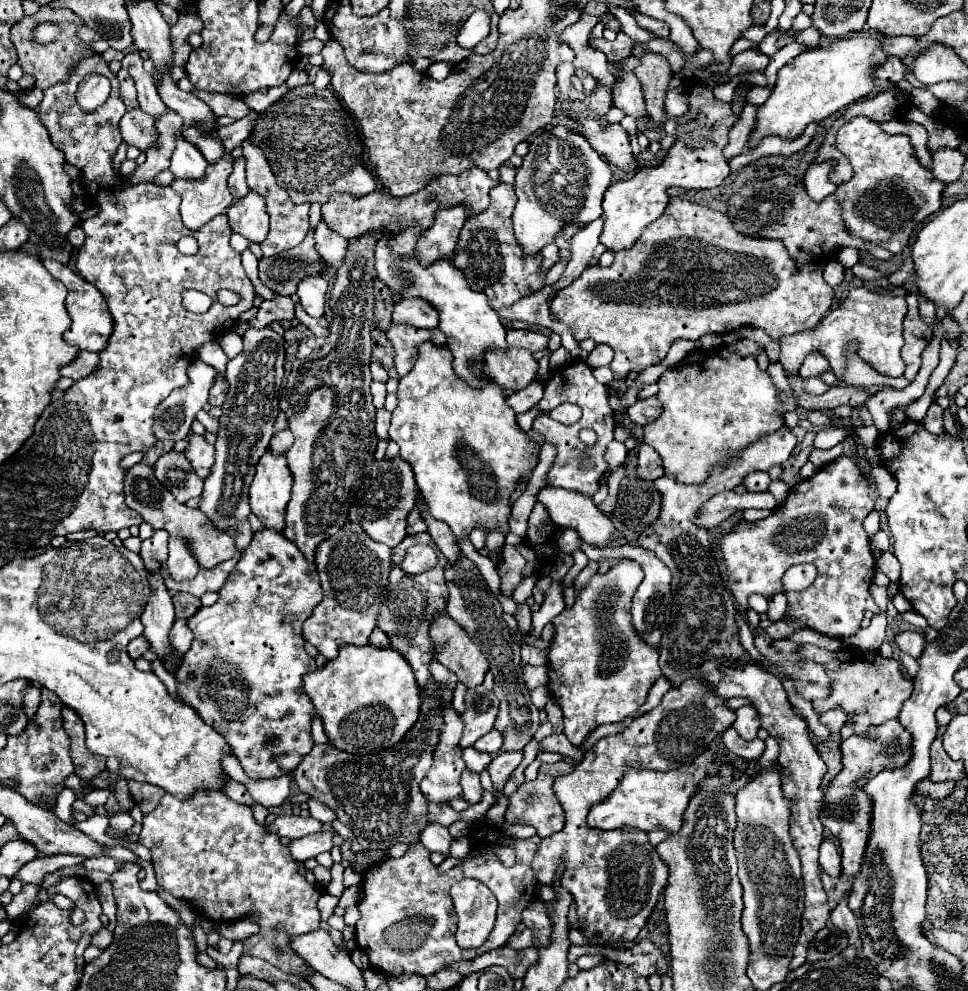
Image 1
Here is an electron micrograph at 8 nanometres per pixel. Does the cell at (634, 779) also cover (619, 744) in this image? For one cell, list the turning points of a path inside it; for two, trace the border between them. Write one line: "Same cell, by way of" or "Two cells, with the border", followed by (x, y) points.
Two cells, with the border (601, 801), (607, 800), (608, 795), (611, 795), (619, 787), (620, 781), (624, 778), (624, 771), (628, 766), (634, 769), (659, 772), (673, 770)

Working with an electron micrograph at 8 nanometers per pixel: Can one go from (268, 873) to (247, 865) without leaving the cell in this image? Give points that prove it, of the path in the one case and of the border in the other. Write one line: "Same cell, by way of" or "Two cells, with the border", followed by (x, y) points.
Same cell, by way of (258, 870)

